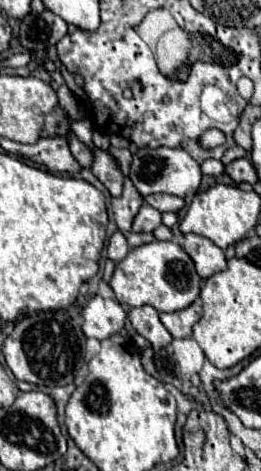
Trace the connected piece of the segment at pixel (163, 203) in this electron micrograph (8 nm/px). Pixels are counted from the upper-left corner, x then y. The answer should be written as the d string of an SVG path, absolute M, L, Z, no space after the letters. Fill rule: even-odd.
M165 193L147 195L145 203L155 207L161 213L165 213L165 211L179 211L183 207L183 199L181 197L173 197L173 195L165 195Z

